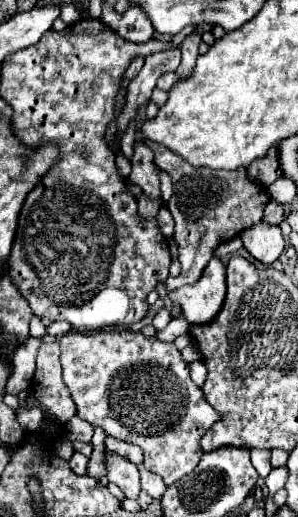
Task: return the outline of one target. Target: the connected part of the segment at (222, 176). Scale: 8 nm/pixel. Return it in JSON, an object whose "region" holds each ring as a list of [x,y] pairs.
{"region":[[[151,142],[149,146],[155,152],[155,164],[165,164],[167,174],[173,178],[173,198],[167,208],[175,220],[175,234],[179,246],[179,262],[183,266],[177,278],[167,278],[167,292],[177,290],[185,284],[195,284],[203,274],[203,268],[213,256],[213,250],[235,238],[243,228],[257,224],[263,218],[263,208],[267,204],[267,188],[259,182],[253,182],[247,174],[247,168],[239,170],[211,170],[211,168],[195,168],[185,164],[181,156],[175,156],[169,148]]]}

